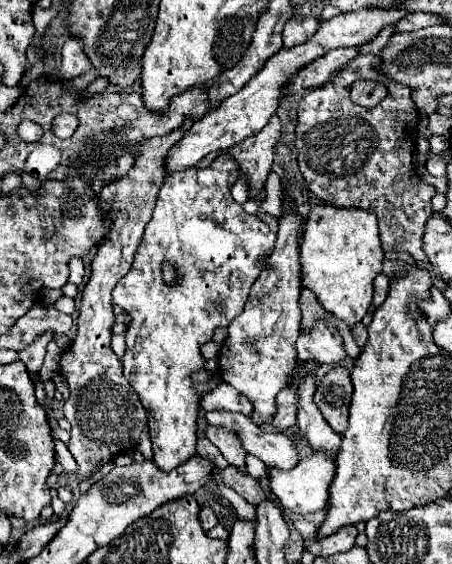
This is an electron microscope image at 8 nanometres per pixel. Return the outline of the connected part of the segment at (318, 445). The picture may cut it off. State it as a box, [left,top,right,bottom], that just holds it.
[297,377,341,459]

